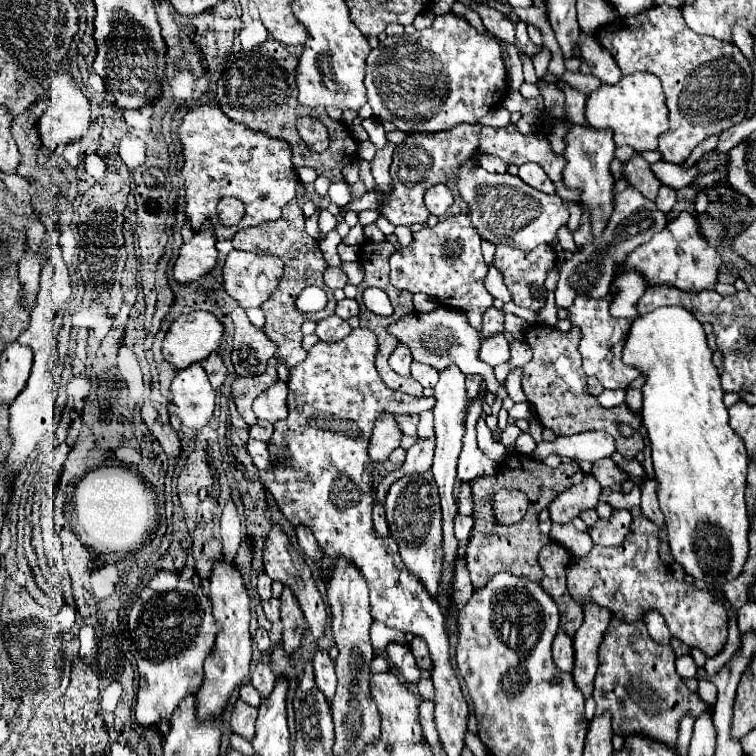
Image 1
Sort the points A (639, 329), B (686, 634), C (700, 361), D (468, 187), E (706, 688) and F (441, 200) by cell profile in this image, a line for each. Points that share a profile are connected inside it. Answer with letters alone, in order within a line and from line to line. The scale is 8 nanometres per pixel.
A C
B
D
E
F

